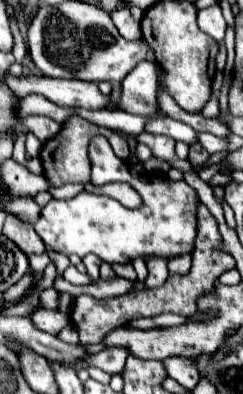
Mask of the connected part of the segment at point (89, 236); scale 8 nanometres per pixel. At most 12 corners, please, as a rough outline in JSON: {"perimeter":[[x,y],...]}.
{"perimeter":[[106,137],[88,145],[92,185],[106,195],[52,199],[34,229],[64,255],[106,263],[192,253],[196,191],[130,173]]}

